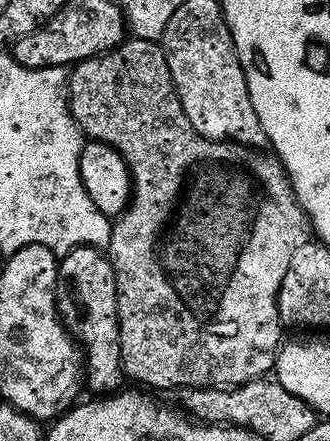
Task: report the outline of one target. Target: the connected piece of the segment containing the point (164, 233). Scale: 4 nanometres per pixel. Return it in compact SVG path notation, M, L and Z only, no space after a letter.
M131 37L120 43L113 51L106 52L94 59L83 59L81 62L74 64L69 71L65 94L71 108L71 115L75 118L75 122L79 125L79 130L83 132L84 136L88 140L109 145L127 162L128 167L131 169L132 196L129 200L129 206L112 222L111 241L109 244L109 258L115 270L115 284L117 285L117 317L119 318L119 332L121 333L121 365L123 366L124 376L128 380L136 379L137 382L144 383L144 385L139 384L144 388L179 387L178 389L190 389L192 387L226 387L230 389L232 387L240 387L241 384L248 383L254 379L264 378L274 368L276 355L279 354L280 346L285 339L285 336L283 336L285 327L279 318L279 290L281 289L281 281L285 281L285 273L289 273L289 261L293 261L293 253L297 253L297 249L301 249L301 245L312 242L313 239L311 223L307 219L305 212L303 212L303 207L297 201L295 191L291 187L291 177L283 170L283 162L274 154L268 153L263 149L245 147L240 143L216 143L213 139L207 139L204 135L199 135L197 129L193 129L189 117L185 117L185 109L181 109L181 101L177 97L177 89L173 85L173 77L169 73L169 65L167 64L163 48L158 42L153 40Z

